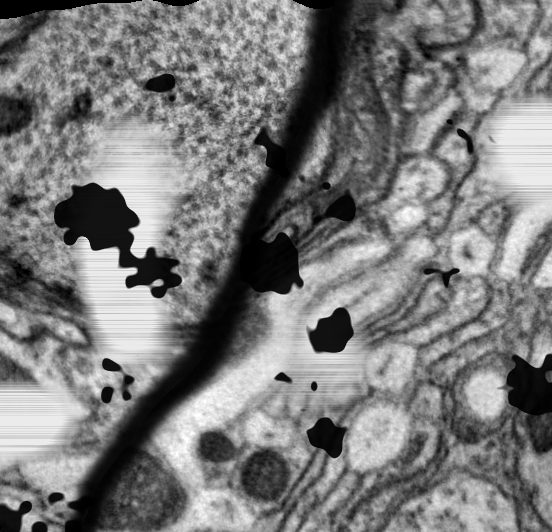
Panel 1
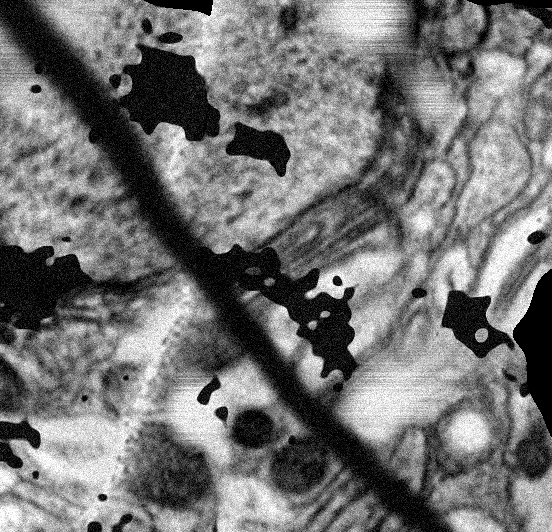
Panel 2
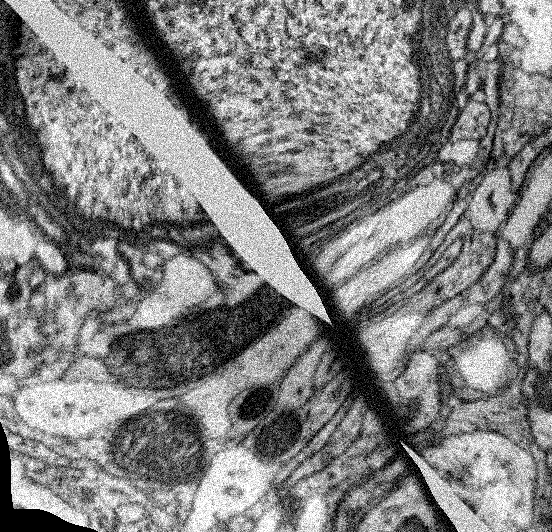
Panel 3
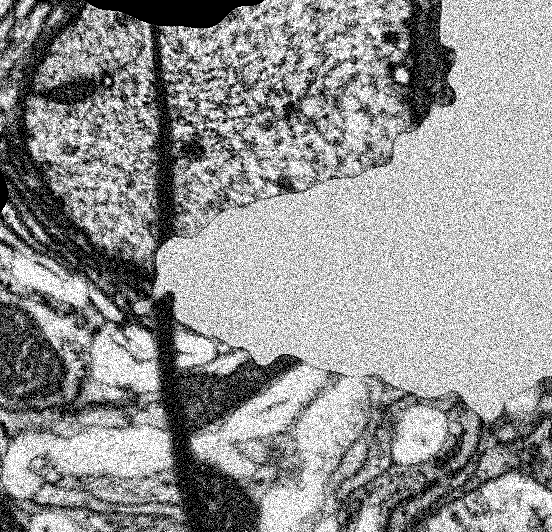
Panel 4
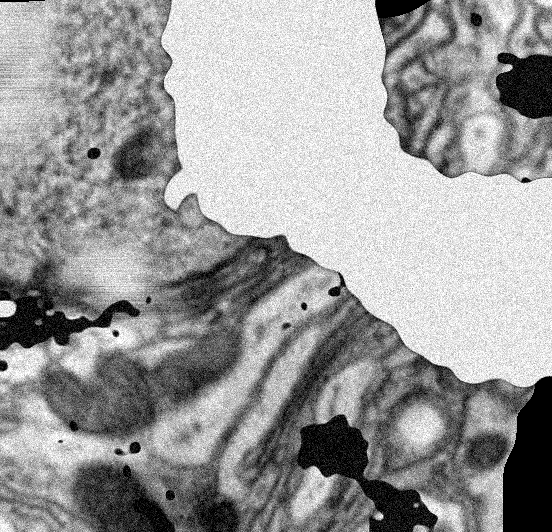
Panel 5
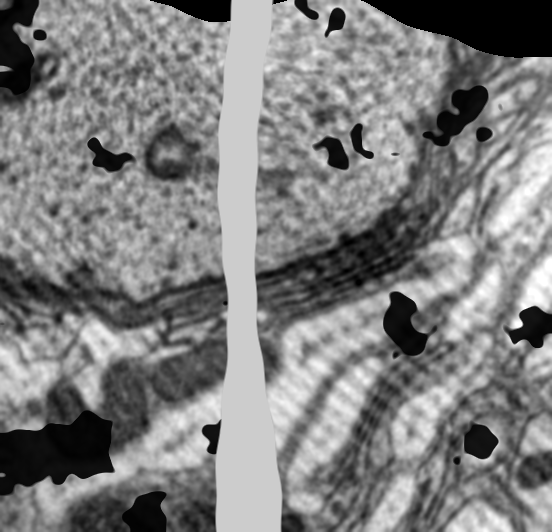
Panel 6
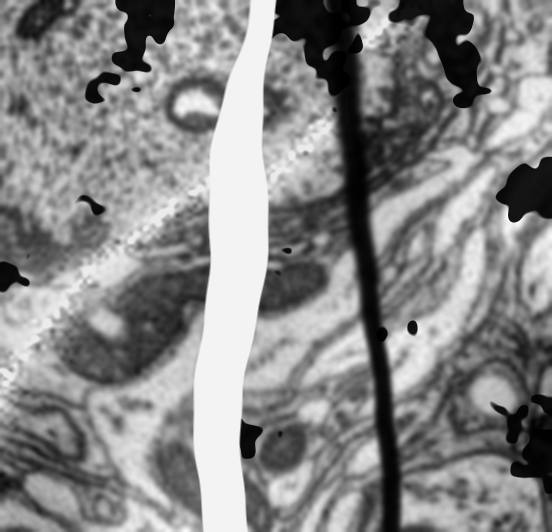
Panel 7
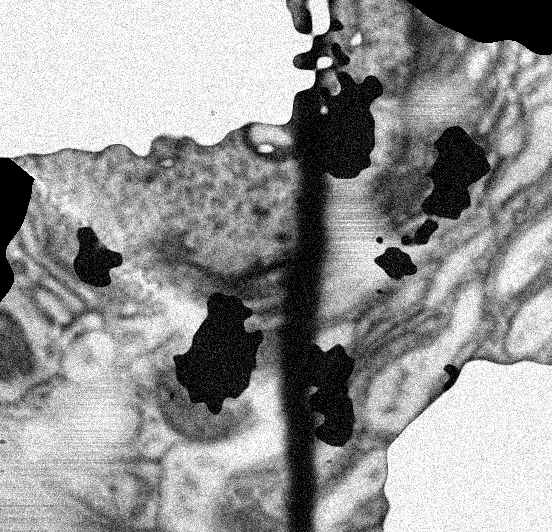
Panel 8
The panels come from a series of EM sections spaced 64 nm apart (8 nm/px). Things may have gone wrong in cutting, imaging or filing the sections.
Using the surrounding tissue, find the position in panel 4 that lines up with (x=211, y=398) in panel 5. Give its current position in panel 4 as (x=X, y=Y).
(x=282, y=382)

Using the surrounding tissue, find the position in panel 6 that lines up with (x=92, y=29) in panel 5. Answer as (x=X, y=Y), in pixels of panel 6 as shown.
(x=115, y=30)

